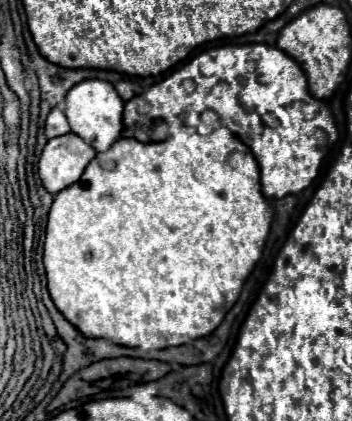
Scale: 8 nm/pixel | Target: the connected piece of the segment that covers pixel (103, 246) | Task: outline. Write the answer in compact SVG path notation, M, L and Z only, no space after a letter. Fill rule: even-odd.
M182 127L178 133L162 143L140 143L136 139L118 139L106 153L98 153L86 167L78 183L62 189L54 195L54 203L48 213L46 241L44 241L44 267L48 277L48 291L58 311L86 337L108 339L124 347L152 347L166 349L172 345L184 345L190 339L210 335L224 319L224 315L236 303L244 279L254 269L262 255L268 231L272 223L272 207L260 189L260 171L250 149L240 143L226 127L214 129L202 137L192 127Z

